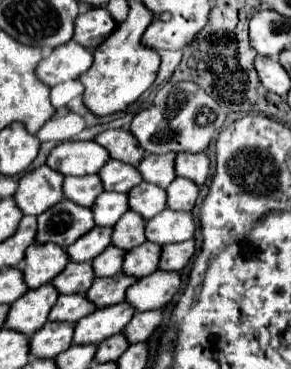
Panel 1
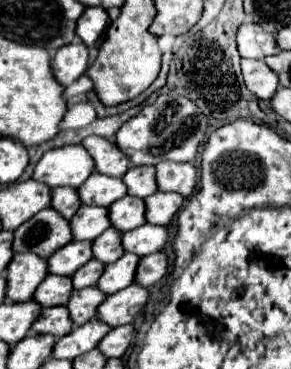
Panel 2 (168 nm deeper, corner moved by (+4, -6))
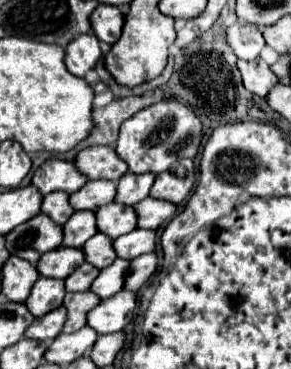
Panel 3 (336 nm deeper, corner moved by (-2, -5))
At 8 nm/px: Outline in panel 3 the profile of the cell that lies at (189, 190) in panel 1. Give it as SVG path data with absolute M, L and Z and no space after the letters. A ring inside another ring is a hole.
M144 198L142 202L138 202L138 206L134 206L134 210L138 214L138 228L156 230L158 226L162 226L164 222L176 216L178 206L172 202L156 200L156 198Z

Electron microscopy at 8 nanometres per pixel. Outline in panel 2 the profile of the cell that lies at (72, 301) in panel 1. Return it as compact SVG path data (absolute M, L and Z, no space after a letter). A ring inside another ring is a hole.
M64 305L58 307L46 307L40 311L40 317L36 323L32 323L32 333L36 335L54 335L64 337L72 329L72 321L68 319L68 309Z

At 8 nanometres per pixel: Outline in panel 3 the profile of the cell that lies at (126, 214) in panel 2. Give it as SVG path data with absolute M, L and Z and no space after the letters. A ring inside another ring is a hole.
M112 202L98 208L96 220L98 220L100 232L108 234L110 238L118 238L136 228L138 216L134 214L132 206L120 206L118 202Z

